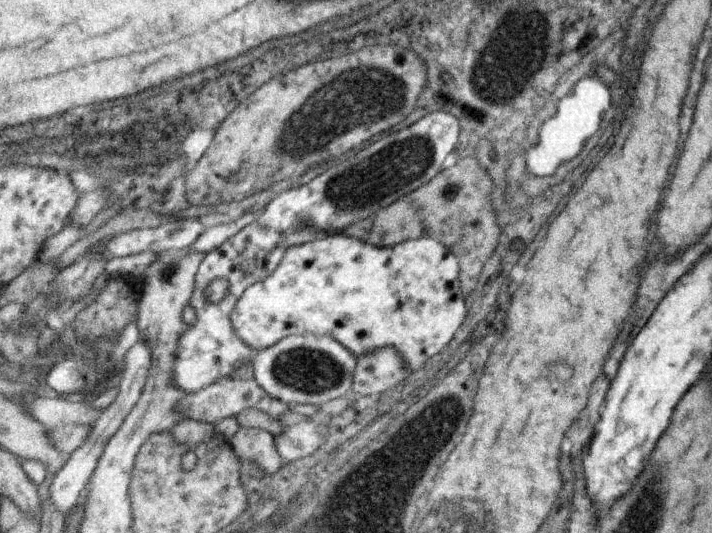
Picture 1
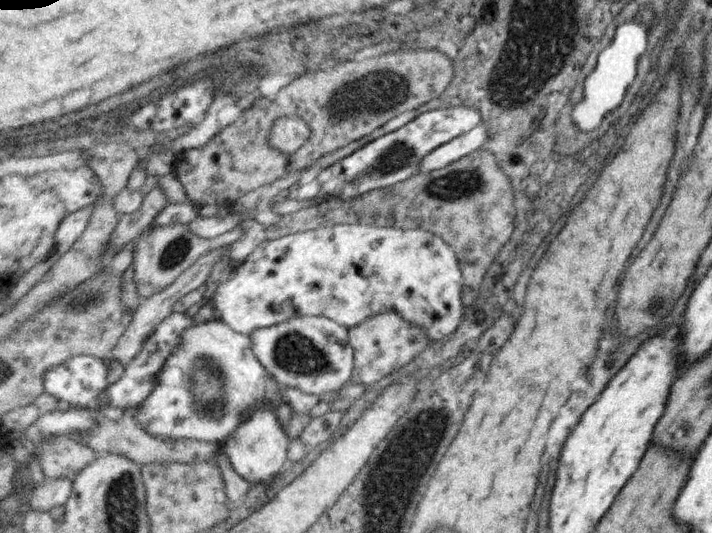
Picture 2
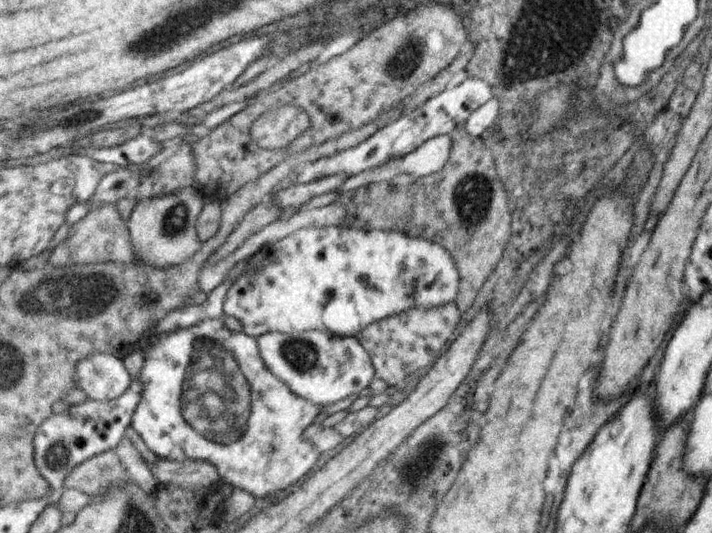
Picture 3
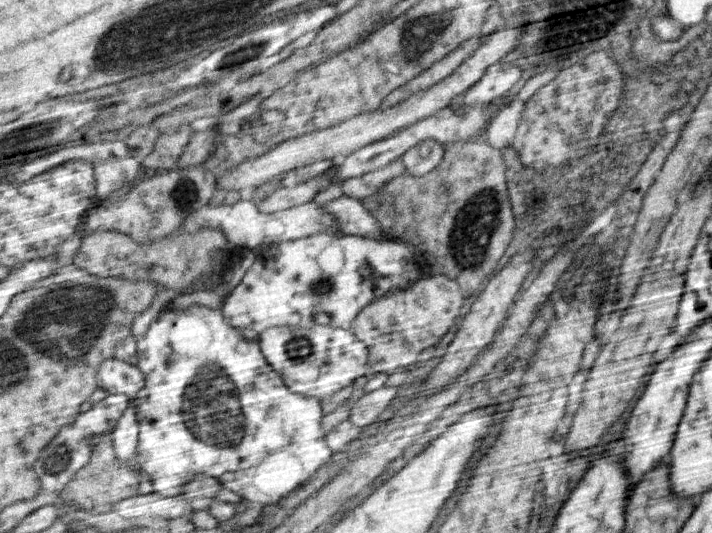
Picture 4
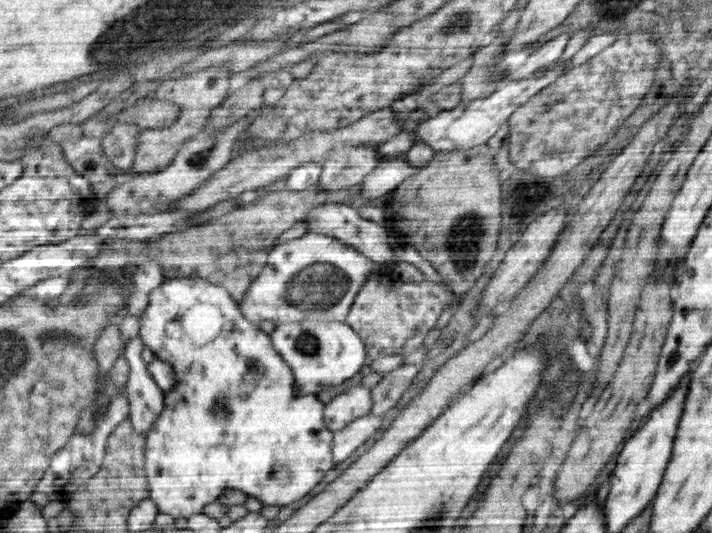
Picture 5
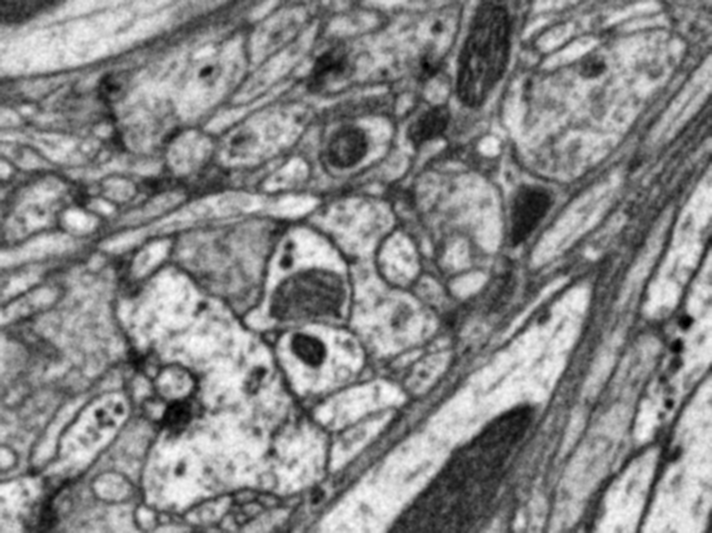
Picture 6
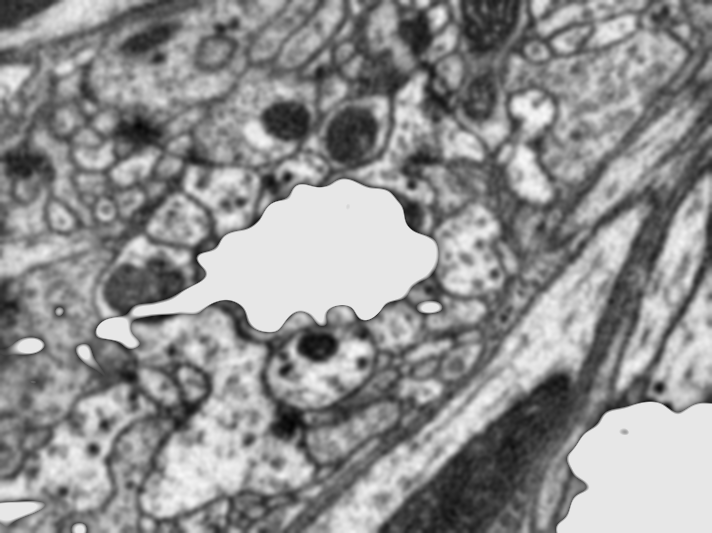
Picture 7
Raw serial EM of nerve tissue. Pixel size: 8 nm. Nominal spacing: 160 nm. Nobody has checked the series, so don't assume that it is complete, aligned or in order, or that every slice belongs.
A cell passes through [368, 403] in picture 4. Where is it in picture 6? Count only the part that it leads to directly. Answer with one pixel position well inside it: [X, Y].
[429, 369]

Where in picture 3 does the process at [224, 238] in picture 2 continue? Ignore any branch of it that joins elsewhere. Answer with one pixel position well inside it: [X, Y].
[164, 230]

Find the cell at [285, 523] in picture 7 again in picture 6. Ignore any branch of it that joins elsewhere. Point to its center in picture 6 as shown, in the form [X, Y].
[263, 527]

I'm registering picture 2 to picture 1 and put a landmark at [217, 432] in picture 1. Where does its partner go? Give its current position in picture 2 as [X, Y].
[213, 428]

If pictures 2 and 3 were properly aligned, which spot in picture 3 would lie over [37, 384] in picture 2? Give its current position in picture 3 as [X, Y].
[47, 382]

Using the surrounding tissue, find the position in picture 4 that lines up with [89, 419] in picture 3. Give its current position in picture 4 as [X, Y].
[85, 422]

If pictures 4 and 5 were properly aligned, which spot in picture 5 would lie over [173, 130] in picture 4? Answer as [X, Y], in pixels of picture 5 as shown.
[174, 128]

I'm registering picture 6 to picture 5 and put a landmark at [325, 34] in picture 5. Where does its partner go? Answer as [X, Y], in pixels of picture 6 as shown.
[320, 35]

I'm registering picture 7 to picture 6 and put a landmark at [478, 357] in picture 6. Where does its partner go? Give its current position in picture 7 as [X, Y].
[486, 360]

